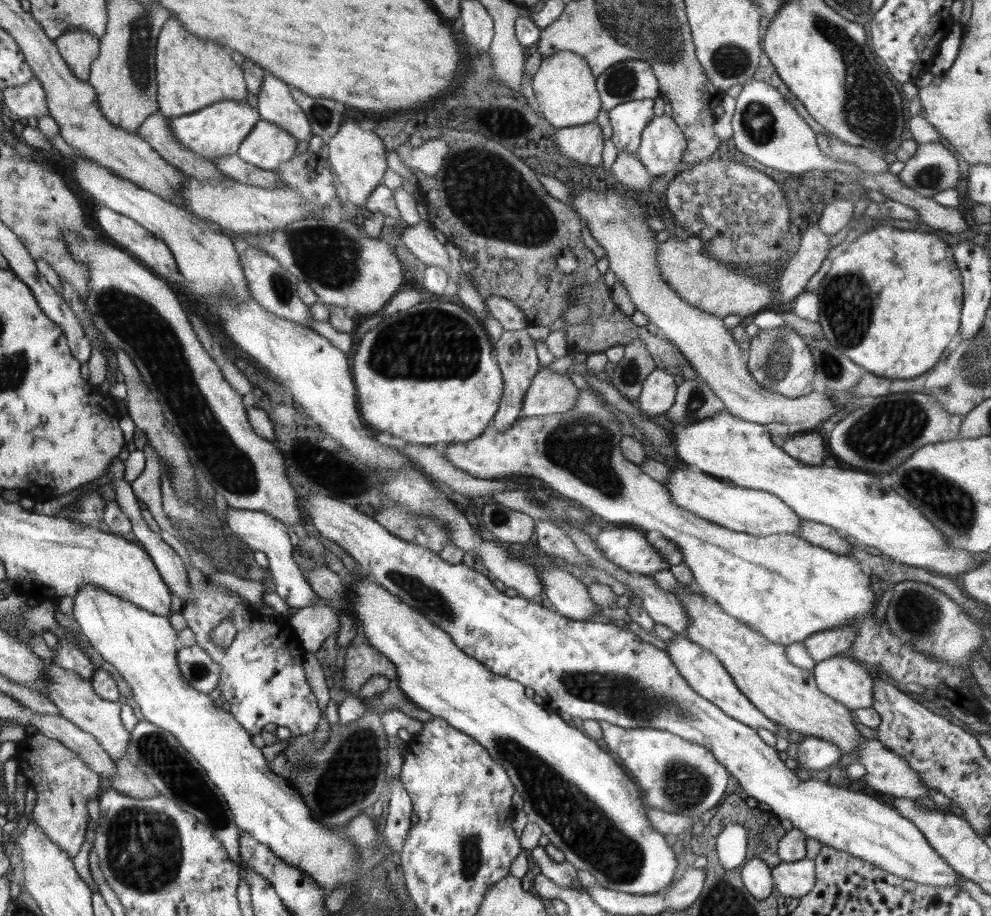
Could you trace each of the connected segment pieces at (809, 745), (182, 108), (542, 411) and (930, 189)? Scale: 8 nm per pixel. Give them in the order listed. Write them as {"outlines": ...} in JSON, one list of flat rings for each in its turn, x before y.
{"outlines":[[[808,735,799,744,796,756,800,764,817,772,829,769,831,764,838,762,842,749,832,741]],[[168,20,158,35,155,69,158,110,168,119,193,113,222,100,247,102,249,91,243,72,234,60,224,54,220,46,188,34,176,20]],[[541,368,532,380,522,402,522,417,546,417,565,414,579,400,579,389,570,376]],[[942,142,919,144,917,152,906,160,904,168,897,174,908,188,926,198,941,190,954,188,960,175,954,152]]]}

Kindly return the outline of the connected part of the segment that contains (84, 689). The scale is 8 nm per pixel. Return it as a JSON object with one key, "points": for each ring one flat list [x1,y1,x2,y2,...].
{"points":[[46,660,46,673,50,675,50,680,48,680,48,686,42,688,42,692,58,706,60,716,92,734,113,760,126,757,130,731,122,723,121,704,98,696,92,688,91,680,82,680,78,674,64,670,50,660]]}

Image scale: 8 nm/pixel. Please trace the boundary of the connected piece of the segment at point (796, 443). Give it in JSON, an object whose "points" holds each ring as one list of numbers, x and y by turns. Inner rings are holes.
{"points":[[817,431,788,436,782,446,792,458,810,466,823,464,826,444]]}

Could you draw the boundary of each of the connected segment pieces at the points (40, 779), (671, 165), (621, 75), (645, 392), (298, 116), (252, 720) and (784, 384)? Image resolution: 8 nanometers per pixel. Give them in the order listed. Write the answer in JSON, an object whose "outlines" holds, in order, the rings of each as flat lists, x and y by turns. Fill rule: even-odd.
{"outlines":[[[30,731,26,738,19,742,14,755,17,770,27,780,35,803,32,810,32,821,64,853,75,857,83,844,89,818,86,804,97,800,100,794,98,774,86,766,72,750,61,741,48,738,45,734]],[[654,116,641,134,636,157,653,176,678,168,687,148,686,138,672,117]],[[628,59,616,62,596,77,602,110,618,104,662,96,653,68,644,61]],[[655,369,642,384,636,405,647,418,661,421,674,403,677,388,671,374]],[[268,70,257,97,257,112,262,120,282,127,298,143,308,142,314,135,307,116,290,94,289,84]],[[210,582,204,590,194,590,192,599,184,604,180,611,187,620,187,627,194,632,197,645,203,648,210,659,221,667,220,679,218,679,218,690,222,692,221,701,230,703,230,714,250,735,260,734,269,722,273,722,277,726,286,726,294,737,313,733,320,721,321,714,316,696,306,680,302,666,304,656,307,654,306,650,300,645,298,636,292,632,286,622,280,618,271,622,263,620,259,611,244,602,244,599,235,591],[226,618,232,620,232,624,236,628,236,636,228,647,222,648,212,643,210,633]],[[790,325,772,330,761,329,757,335,751,337,749,348,750,356,745,366,760,387,785,398,799,398,814,391,812,382,815,367,812,354,806,338,798,335]]]}

